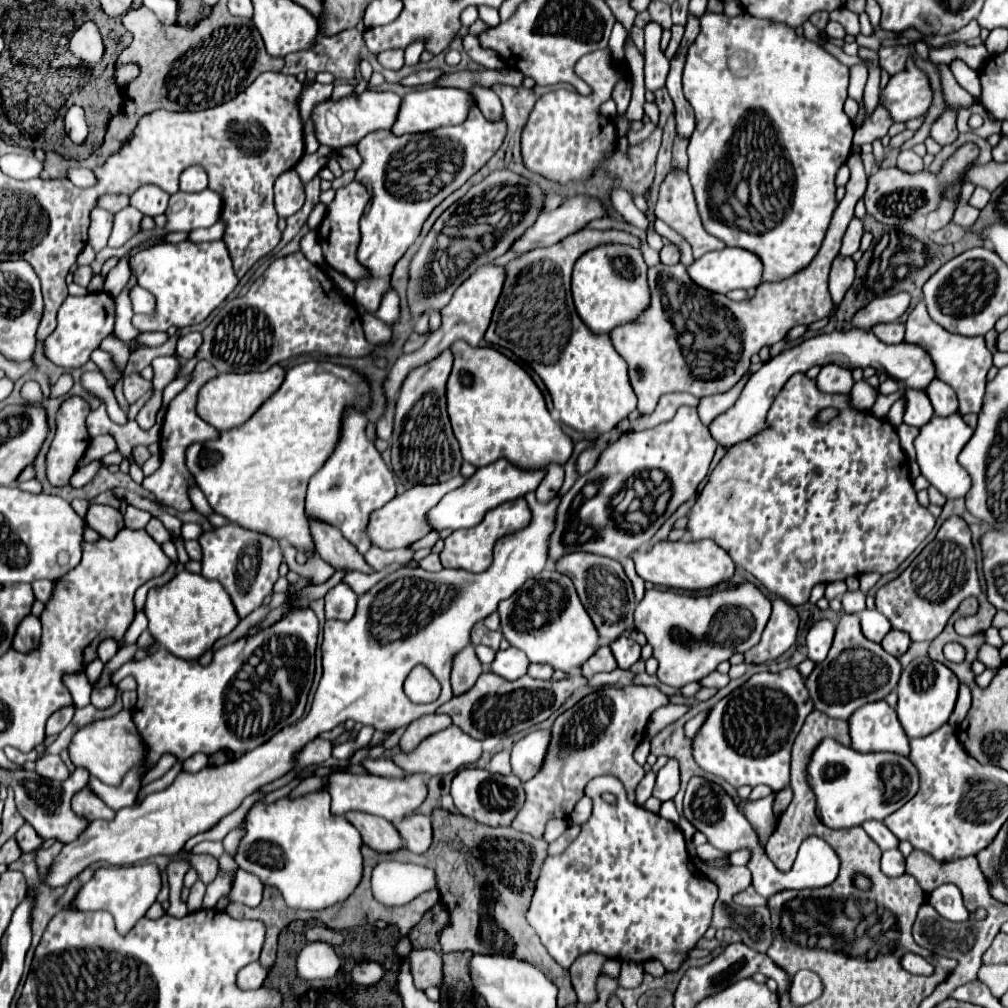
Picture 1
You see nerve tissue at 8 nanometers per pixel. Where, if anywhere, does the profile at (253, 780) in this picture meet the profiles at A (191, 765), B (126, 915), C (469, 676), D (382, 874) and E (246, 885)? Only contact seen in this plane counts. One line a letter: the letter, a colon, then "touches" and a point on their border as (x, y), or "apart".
A: touches (197, 771)
B: touches (125, 865)
C: touches (451, 665)
D: apart
E: apart

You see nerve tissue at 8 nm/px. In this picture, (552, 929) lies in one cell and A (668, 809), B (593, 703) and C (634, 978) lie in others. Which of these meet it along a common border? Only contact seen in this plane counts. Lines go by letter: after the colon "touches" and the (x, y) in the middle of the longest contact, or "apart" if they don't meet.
A: touches (667, 819)
B: touches (610, 775)
C: touches (632, 961)

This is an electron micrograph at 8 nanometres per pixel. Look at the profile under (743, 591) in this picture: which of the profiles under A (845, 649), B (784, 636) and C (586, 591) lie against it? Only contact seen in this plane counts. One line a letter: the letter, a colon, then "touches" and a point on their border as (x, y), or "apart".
A: apart
B: touches (764, 626)
C: touches (633, 615)

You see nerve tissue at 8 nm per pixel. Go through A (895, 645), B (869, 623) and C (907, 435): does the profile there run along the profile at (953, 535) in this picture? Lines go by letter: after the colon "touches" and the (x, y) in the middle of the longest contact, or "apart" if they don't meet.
A: touches (905, 632)
B: touches (884, 617)
C: apart

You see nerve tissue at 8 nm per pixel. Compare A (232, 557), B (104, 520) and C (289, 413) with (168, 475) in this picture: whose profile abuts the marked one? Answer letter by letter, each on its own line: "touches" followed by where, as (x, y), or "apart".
A: apart
B: apart
C: touches (188, 446)

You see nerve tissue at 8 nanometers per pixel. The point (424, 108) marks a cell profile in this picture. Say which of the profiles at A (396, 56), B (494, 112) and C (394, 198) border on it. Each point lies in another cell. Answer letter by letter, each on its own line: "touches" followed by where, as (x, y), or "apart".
A: apart
B: touches (471, 96)
C: touches (432, 129)

